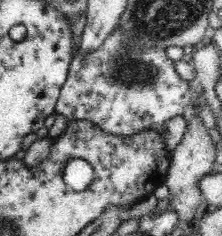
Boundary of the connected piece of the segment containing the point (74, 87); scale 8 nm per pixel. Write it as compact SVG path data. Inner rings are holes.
M117 27L97 50L85 53L80 48L71 58L69 74L56 102L55 114L66 116L70 121L92 122L101 130L115 136L133 136L155 128L155 124L163 125L173 116L183 116L185 107L195 102L194 93L191 91L192 83L181 79L173 62L165 49L157 47L140 49L139 43L129 33Z

